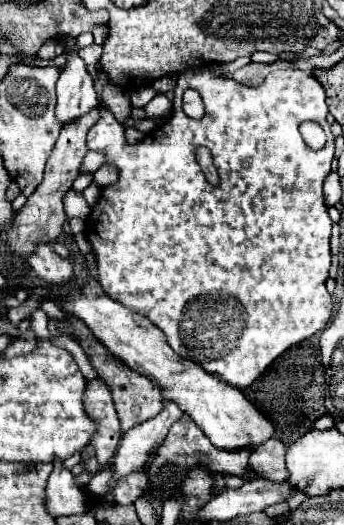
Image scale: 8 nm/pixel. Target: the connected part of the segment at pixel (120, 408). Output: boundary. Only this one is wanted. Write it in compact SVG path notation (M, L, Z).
M65 314L65 316L67 316L69 322L59 322L59 326L61 326L63 330L67 330L67 332L79 336L81 346L83 346L83 350L87 352L87 356L91 358L91 362L93 362L93 366L95 366L99 378L101 378L101 380L107 380L107 386L111 388L111 394L113 394L113 400L115 400L115 410L117 410L119 420L121 420L121 430L127 432L127 430L133 428L135 424L141 424L143 420L149 420L149 418L157 416L157 414L163 410L163 400L165 400L163 390L161 390L157 384L153 384L151 380L139 376L137 372L133 372L133 370L129 370L129 368L125 368L125 366L121 366L119 360L115 360L115 358L107 352L107 348L103 348L103 344L95 342L93 334L87 330L87 326L85 326L79 318L69 316L69 314Z

